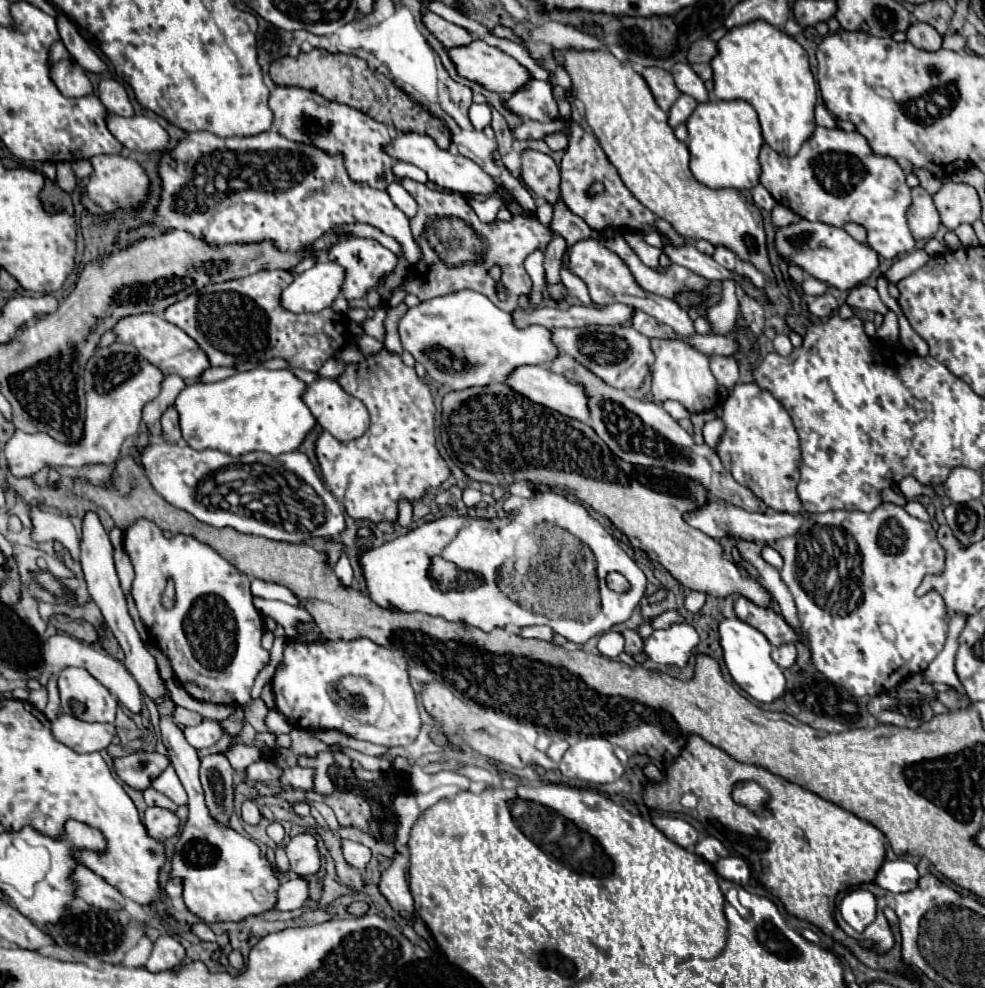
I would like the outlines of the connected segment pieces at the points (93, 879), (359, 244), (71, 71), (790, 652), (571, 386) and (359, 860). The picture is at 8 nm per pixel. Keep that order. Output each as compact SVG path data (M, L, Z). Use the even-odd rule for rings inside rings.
M78 864L76 870L72 870L72 884L76 886L76 898L84 900L86 904L92 904L102 910L124 908L124 896L86 866Z
M350 236L348 240L340 240L336 246L332 246L332 250L328 252L328 258L346 268L346 280L342 284L342 294L348 300L364 298L368 290L378 286L380 278L388 276L396 268L396 262L398 262L398 256L394 256L394 252L384 248L380 242L372 238L354 238L354 236Z
M60 60L52 66L52 80L56 88L68 98L80 98L92 94L92 84L82 70L82 66L74 60Z
M784 644L772 650L772 660L780 666L780 668L790 668L796 662L796 646L794 644Z
M520 366L510 374L508 382L510 382L510 388L514 388L518 394L526 396L528 400L532 400L536 404L558 410L560 414L564 414L568 418L576 418L580 422L590 420L588 396L584 394L584 386L580 386L578 382L568 382L568 378L552 372L548 366Z
M342 840L342 850L346 856L346 862L352 864L354 868L364 868L370 860L370 850L358 842L350 842L350 840Z

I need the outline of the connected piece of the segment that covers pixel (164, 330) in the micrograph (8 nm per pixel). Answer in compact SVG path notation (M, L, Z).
M136 314L132 318L122 318L114 332L118 334L118 342L132 344L148 362L152 362L164 376L168 374L178 374L182 378L198 378L206 368L210 368L206 352L178 326L170 324L158 314Z

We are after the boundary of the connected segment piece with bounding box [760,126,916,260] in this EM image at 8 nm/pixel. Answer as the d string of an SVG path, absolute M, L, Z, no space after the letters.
M818 126L792 158L780 156L764 144L760 166L760 184L776 202L794 210L798 216L830 226L844 226L848 222L862 224L868 232L868 244L888 260L914 250L916 242L906 222L906 210L910 206L906 174L894 158L874 154L860 132Z

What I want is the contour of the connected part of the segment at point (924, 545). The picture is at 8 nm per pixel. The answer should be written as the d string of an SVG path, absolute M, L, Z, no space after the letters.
M708 498L700 510L684 514L684 520L710 538L720 540L724 536L734 536L736 540L748 540L760 548L772 546L780 552L784 558L784 570L780 570L780 574L796 602L802 630L808 636L812 664L830 682L842 686L852 696L878 696L890 692L908 676L924 672L946 644L948 610L944 598L936 590L916 596L926 574L944 572L944 548L936 540L932 524L910 516L896 504L884 502L868 514L830 510L824 514L802 512L792 516L774 510L754 514L732 504L722 504L716 498Z

